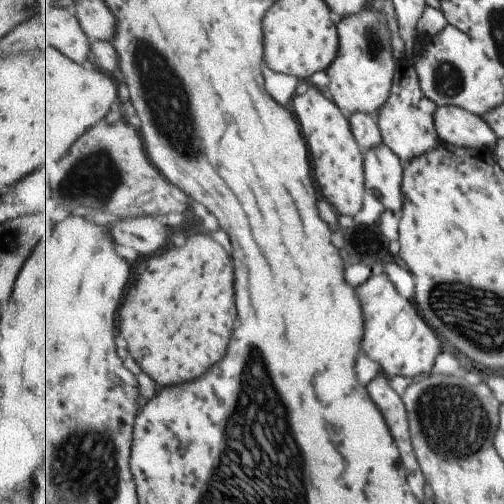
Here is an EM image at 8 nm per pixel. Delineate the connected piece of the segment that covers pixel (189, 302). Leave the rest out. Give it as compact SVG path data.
M193 234L185 246L167 248L137 266L135 284L129 288L127 300L123 302L119 326L129 344L129 352L157 384L175 386L197 380L227 354L237 320L233 270L233 258L209 234Z

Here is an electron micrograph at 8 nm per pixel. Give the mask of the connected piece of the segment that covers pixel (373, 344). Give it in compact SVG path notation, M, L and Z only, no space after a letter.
M387 274L373 276L367 284L359 286L359 298L363 300L363 312L367 312L367 336L365 348L371 358L383 364L385 374L421 378L433 370L435 358L441 354L441 338L419 316L417 308L397 294L395 284Z

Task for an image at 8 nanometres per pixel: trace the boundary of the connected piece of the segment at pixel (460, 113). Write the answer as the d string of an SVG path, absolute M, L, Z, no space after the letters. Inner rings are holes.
M455 105L437 107L434 123L441 142L455 147L493 151L500 139L483 117Z

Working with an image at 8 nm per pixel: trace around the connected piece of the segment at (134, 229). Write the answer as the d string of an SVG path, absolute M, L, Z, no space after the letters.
M150 216L125 217L108 228L117 244L131 247L143 256L151 256L167 244L167 226Z

